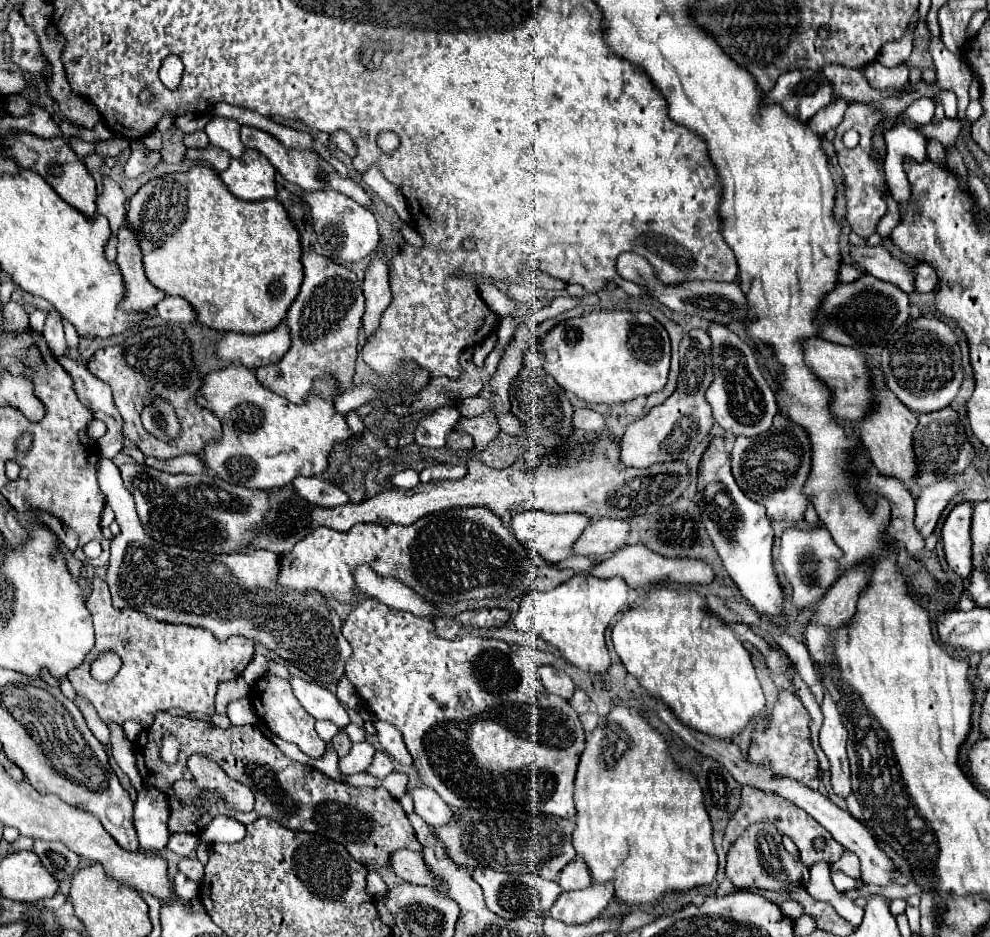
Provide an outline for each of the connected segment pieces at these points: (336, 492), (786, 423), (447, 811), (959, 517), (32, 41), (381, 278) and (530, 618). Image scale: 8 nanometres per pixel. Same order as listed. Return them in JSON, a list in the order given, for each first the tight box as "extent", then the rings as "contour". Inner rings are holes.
[{"extent":[294,476,348,508],"contour":[[[316,476],[296,478],[294,488],[306,502],[310,502],[314,506],[334,508],[334,506],[340,506],[340,504],[348,502],[348,496],[338,486],[334,486],[334,484],[330,484],[322,478],[316,478]]]},{"extent":[732,414,810,522],"contour":[[[776,414],[774,418],[774,426],[766,432],[766,434],[760,434],[758,438],[736,438],[734,440],[734,448],[732,448],[732,474],[740,486],[740,490],[752,498],[754,502],[758,504],[764,504],[766,510],[768,510],[768,518],[770,520],[776,520],[776,522],[800,522],[804,518],[804,512],[806,512],[806,506],[810,504],[808,498],[802,494],[802,484],[806,482],[808,478],[808,472],[810,472],[810,440],[806,438],[806,432],[800,428],[800,426],[794,426],[784,414]],[[792,450],[796,452],[798,458],[798,466],[794,472],[788,470],[788,466],[782,462],[782,460],[790,460],[794,458],[792,456]]]},{"extent":[408,788,454,828],"contour":[[[414,788],[408,790],[414,798],[414,806],[416,806],[416,814],[422,816],[430,826],[440,828],[446,826],[454,820],[454,810],[432,790],[432,788]]]},{"extent":[942,502,974,578],"contour":[[[970,502],[958,504],[950,512],[942,528],[944,552],[946,552],[950,570],[960,574],[962,578],[970,578],[972,574],[972,534],[970,534],[972,512],[974,512],[974,506]]]},{"extent":[8,12,44,76],"contour":[[[20,12],[10,14],[8,32],[12,36],[12,60],[18,64],[18,68],[32,76],[42,76],[44,56],[38,38],[32,32],[32,28],[24,22]]]},{"extent":[362,250,392,337],"contour":[[[378,250],[378,258],[366,270],[366,278],[362,284],[365,297],[365,312],[363,327],[367,337],[370,337],[380,326],[380,316],[388,308],[392,294],[388,284],[388,266],[380,258],[382,250]]]},{"extent":[514,574,628,672],"contour":[[[574,574],[554,590],[530,590],[514,616],[514,626],[534,632],[560,648],[566,662],[584,672],[606,672],[610,656],[604,640],[608,624],[628,606],[628,584],[622,578],[596,578],[592,574]]]}]

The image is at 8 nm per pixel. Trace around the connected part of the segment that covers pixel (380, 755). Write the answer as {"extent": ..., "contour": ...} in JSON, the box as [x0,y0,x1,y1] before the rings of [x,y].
{"extent":[366,752,394,778],"contour":[[[376,752],[366,772],[368,772],[368,774],[372,774],[372,776],[376,776],[376,778],[384,778],[384,776],[386,776],[386,774],[390,774],[392,770],[394,770],[392,760],[390,760],[384,752]]]}

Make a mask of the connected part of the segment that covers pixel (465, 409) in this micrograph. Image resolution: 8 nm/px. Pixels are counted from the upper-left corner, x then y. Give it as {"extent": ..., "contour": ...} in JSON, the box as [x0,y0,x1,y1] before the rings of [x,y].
{"extent":[458,396,490,416],"contour":[[[474,396],[474,398],[462,400],[460,406],[458,406],[458,412],[462,416],[478,416],[478,414],[484,414],[488,408],[490,408],[488,400],[482,400],[480,396]]]}

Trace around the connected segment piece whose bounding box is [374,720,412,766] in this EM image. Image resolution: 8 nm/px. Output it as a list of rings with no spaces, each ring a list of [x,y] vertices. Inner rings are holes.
[[[376,720],[374,726],[376,726],[376,730],[378,730],[376,736],[378,736],[378,742],[380,742],[382,750],[384,750],[386,754],[390,754],[398,764],[402,764],[402,766],[412,766],[412,756],[410,756],[410,752],[406,750],[406,744],[404,744],[404,740],[402,740],[402,734],[400,734],[394,726],[390,726],[388,722],[382,722],[382,720]]]

